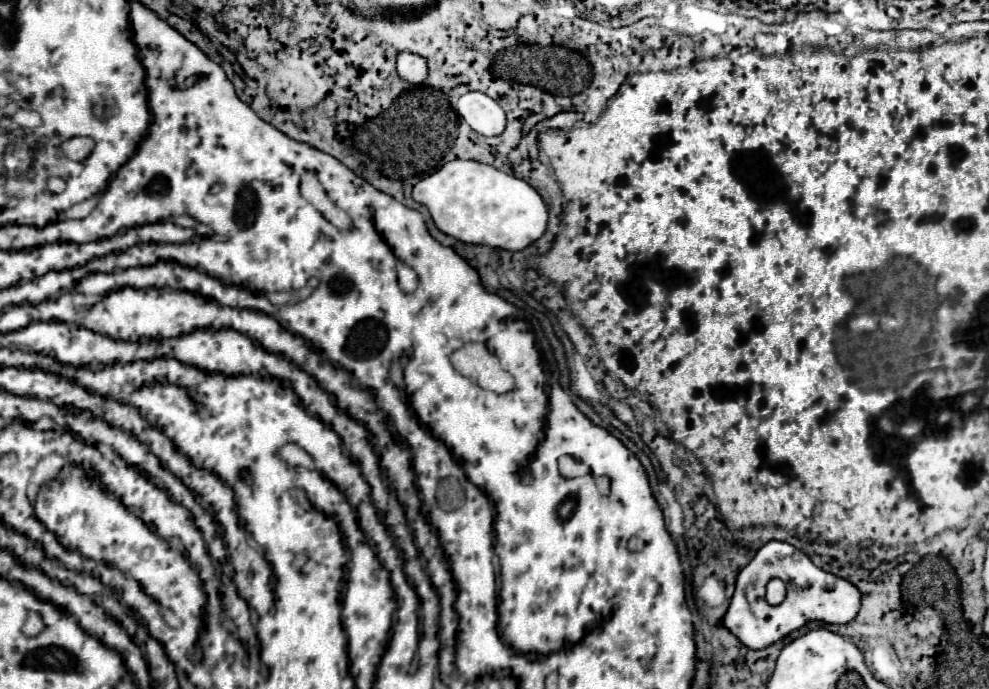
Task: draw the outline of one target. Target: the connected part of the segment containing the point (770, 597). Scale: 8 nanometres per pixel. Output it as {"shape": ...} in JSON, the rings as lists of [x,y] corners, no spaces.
{"shape":[[[773,578],[769,584],[767,584],[767,602],[771,604],[771,606],[777,606],[777,604],[781,604],[786,597],[786,584],[783,580],[779,580],[779,578]]]}

